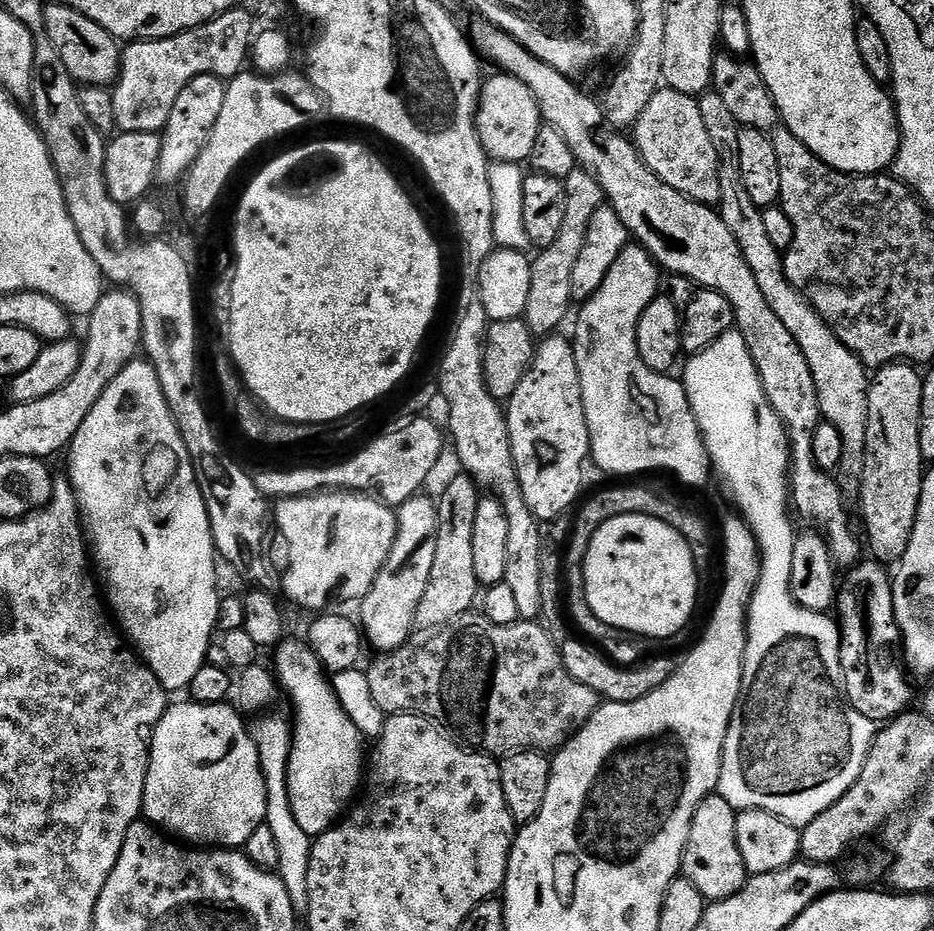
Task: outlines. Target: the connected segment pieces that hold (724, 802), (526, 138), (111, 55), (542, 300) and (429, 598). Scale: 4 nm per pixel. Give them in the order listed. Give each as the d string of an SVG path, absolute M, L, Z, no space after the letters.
M720 795L708 796L698 806L690 826L682 865L683 875L694 882L706 898L711 892L725 892L727 896L733 896L747 882L750 875L744 866L742 850L738 844L737 809L732 809L731 802Z
M507 74L499 75L489 80L487 77L480 89L480 108L476 112L480 141L493 161L524 162L531 157L542 127L540 103L526 82Z
M45 3L43 31L58 46L72 79L81 85L108 86L120 75L121 41L111 36L87 11L79 12L68 4Z
M588 170L571 172L563 177L563 181L566 190L566 214L562 218L562 230L558 230L554 242L539 249L540 257L532 260L530 298L523 313L533 333L540 338L549 335L555 329L552 327L568 316L568 307L571 306L572 300L574 301L574 262L578 262L578 254L586 244L586 230L590 226L590 218L594 218L594 210L600 208L606 200L603 187Z
M459 475L445 486L444 497L438 500L440 525L434 546L434 566L430 570L430 586L426 586L426 594L422 594L416 615L421 625L440 626L451 616L463 617L469 611L467 608L475 602L476 591L482 588L474 570L474 514L478 514L482 492L471 476Z

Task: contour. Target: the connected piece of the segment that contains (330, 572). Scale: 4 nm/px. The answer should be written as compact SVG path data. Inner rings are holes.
M355 490L292 494L287 498L277 499L275 504L276 528L288 547L288 569L282 572L284 590L292 599L304 608L324 610L329 607L328 599L332 595L340 600L355 601L368 593L396 541L396 512L389 505L375 495Z

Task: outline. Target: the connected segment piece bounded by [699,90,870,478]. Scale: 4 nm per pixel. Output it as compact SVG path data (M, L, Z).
M715 90L705 91L699 97L699 102L702 122L706 122L706 130L710 130L712 145L720 154L718 211L740 244L754 278L758 278L758 286L762 286L762 294L766 294L766 302L770 302L774 314L782 318L782 322L795 337L802 352L806 354L806 360L814 374L823 419L836 426L838 434L842 436L842 458L839 460L839 467L844 467L853 478L859 477L864 470L866 454L869 369L864 361L855 352L851 352L840 341L839 336L828 327L828 323L820 317L820 313L808 303L804 293L799 292L784 275L781 249L776 248L774 242L770 242L770 234L766 234L764 225L764 213L756 207L744 185L740 156L736 153L741 125L734 118L734 114L726 110L726 102L722 102L720 93Z

